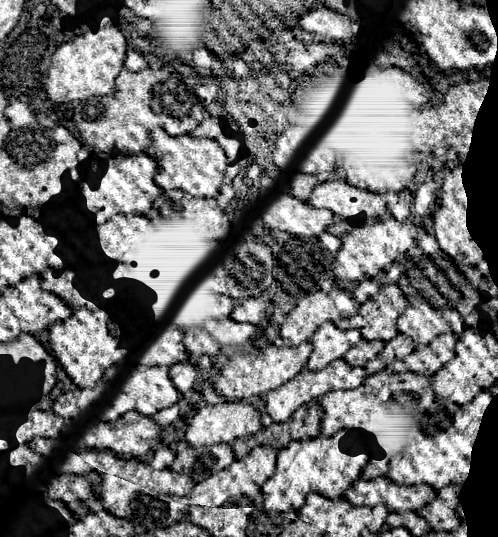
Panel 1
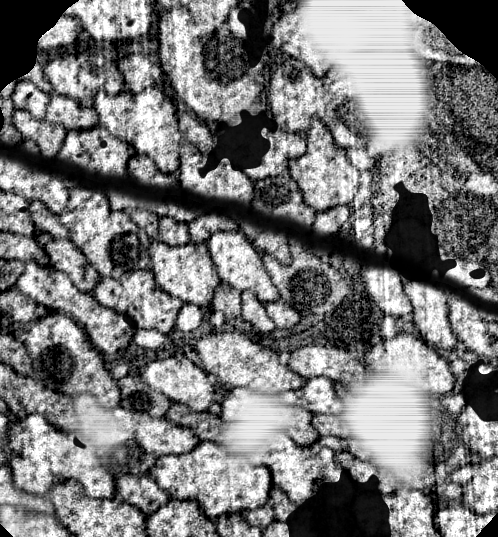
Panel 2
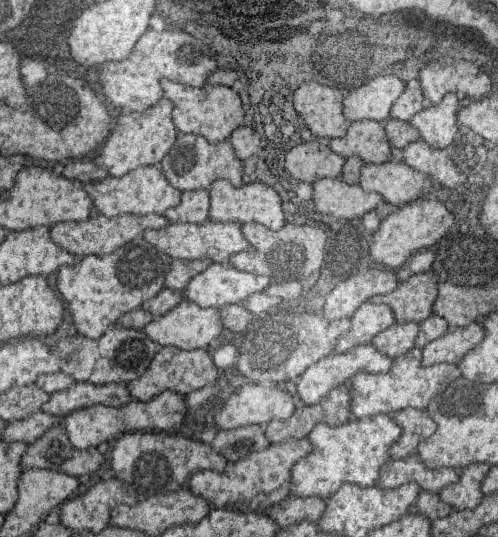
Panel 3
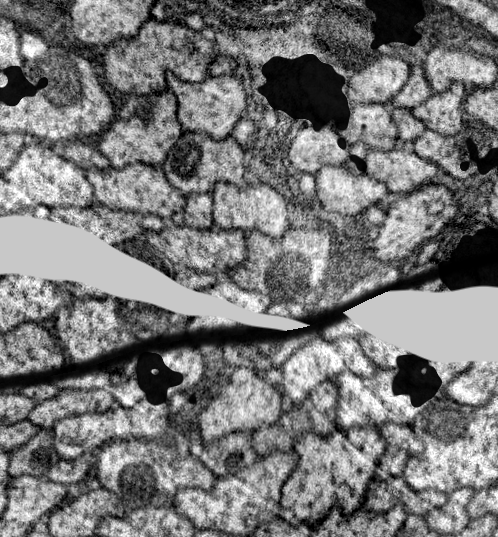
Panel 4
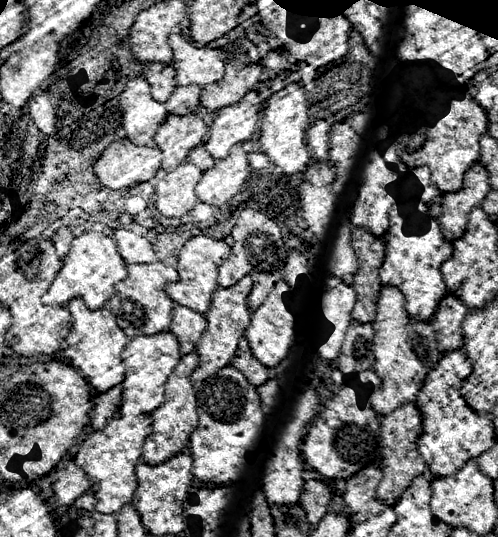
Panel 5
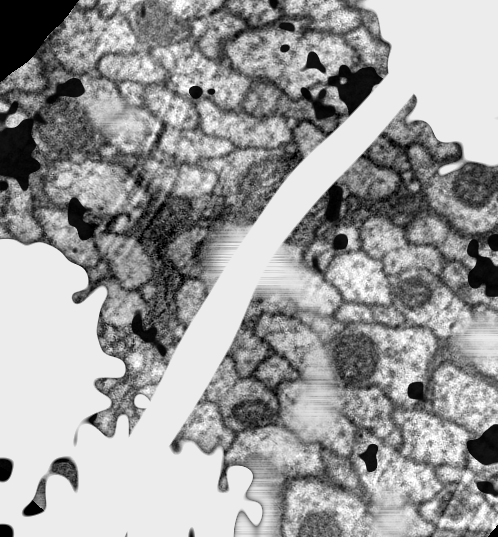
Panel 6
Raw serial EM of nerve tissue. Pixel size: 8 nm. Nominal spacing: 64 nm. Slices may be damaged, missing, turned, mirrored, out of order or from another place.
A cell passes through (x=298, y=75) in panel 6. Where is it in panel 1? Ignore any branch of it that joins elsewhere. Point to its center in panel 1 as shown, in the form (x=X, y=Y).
(x=328, y=466)

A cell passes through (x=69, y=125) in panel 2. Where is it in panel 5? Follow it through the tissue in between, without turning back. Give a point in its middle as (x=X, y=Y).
(x=133, y=534)

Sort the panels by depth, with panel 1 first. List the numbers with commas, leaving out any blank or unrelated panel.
1, 2, 5, 3, 4, 6

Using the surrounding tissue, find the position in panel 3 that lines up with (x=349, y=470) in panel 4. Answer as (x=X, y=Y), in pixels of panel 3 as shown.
(x=358, y=452)

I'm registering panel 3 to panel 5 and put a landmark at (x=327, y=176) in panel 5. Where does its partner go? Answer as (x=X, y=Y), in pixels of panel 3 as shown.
(x=389, y=287)

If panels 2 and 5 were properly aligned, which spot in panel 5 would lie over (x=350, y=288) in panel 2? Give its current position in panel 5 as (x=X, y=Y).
(x=243, y=204)

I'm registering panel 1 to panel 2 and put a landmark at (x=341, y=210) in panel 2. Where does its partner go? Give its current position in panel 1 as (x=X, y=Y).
(x=227, y=177)

